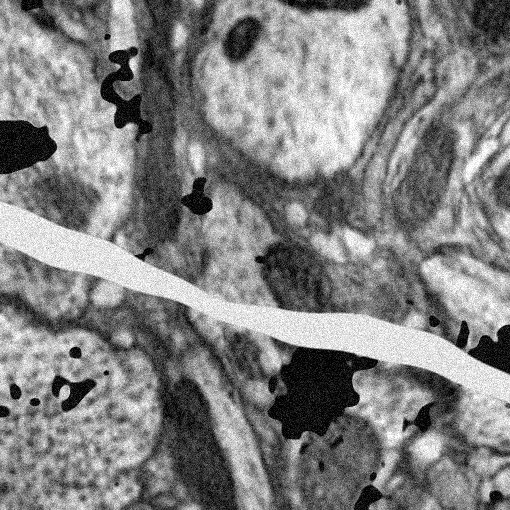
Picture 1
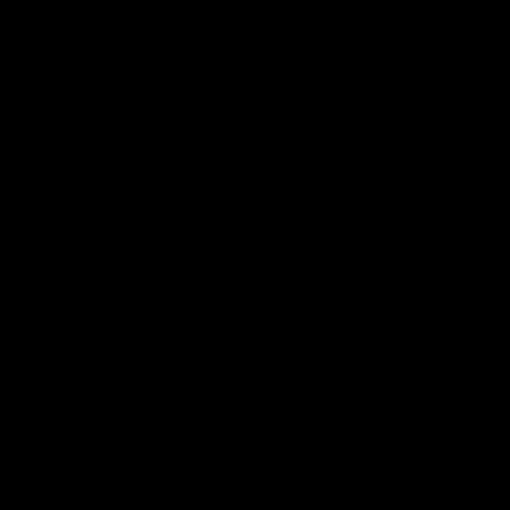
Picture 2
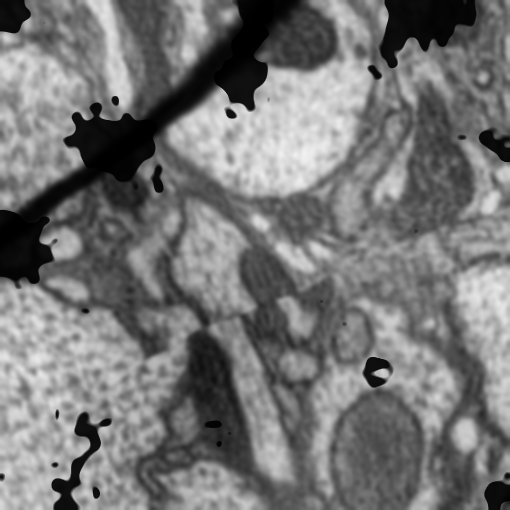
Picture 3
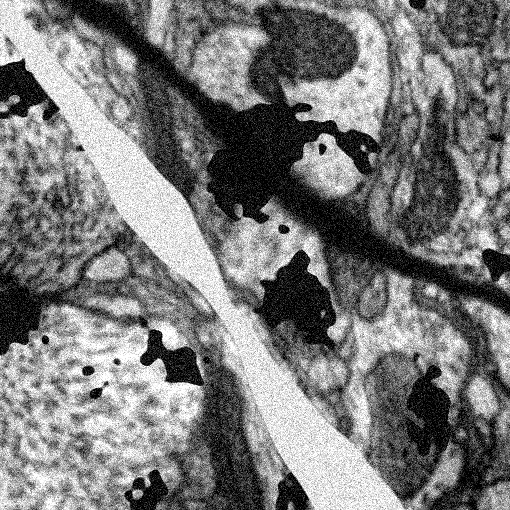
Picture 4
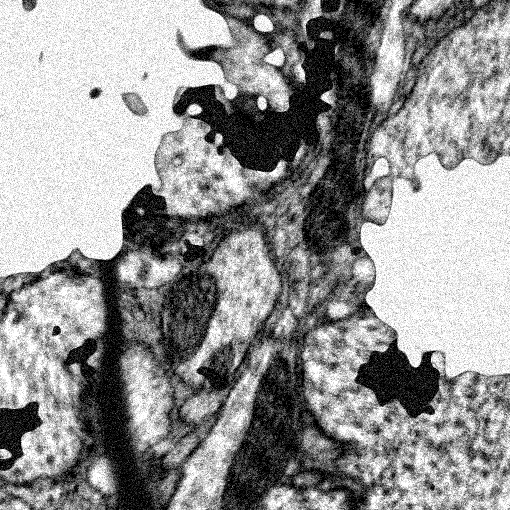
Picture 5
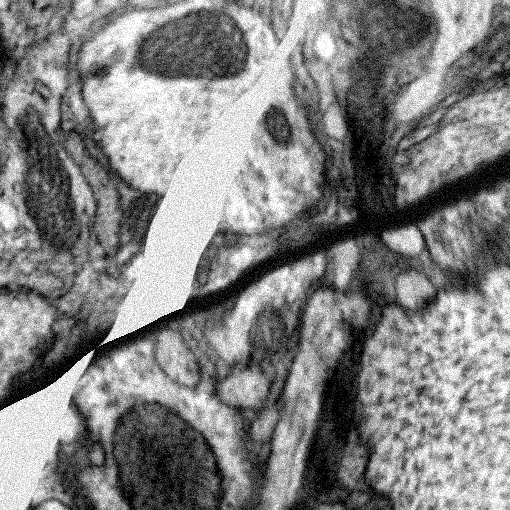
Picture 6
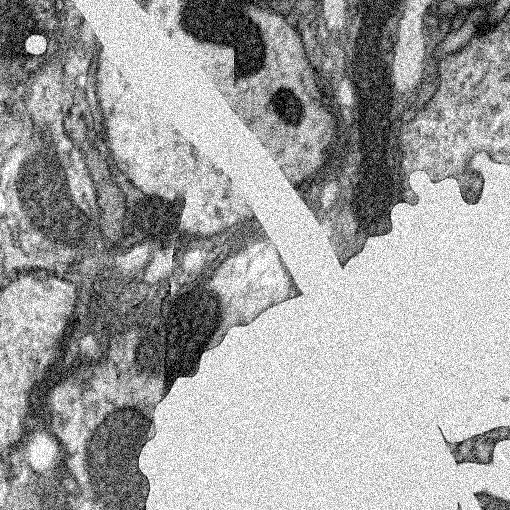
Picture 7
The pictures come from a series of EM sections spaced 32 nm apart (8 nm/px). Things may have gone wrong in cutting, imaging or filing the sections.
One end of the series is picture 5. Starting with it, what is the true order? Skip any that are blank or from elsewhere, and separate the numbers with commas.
5, 1, 7, 4, 3, 6

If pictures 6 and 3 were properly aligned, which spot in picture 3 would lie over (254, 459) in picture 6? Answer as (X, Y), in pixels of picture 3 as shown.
(297, 428)

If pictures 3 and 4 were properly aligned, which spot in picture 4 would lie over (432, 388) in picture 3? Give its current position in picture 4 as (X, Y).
(442, 348)

